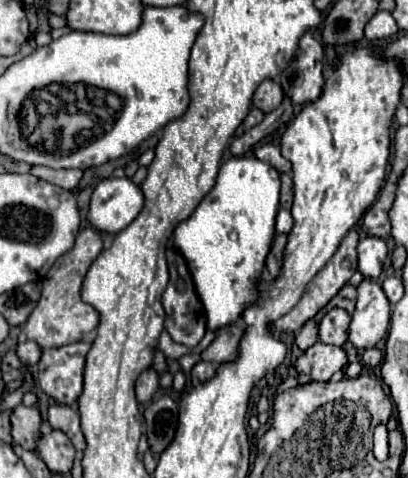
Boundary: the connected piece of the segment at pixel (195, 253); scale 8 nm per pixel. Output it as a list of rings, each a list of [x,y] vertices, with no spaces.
[[[255,156],[229,158],[217,174],[213,190],[201,200],[197,210],[175,228],[175,246],[187,260],[197,294],[207,312],[207,328],[217,330],[225,324],[233,324],[245,312],[245,304],[253,304],[253,280],[261,280],[265,268],[265,256],[275,240],[275,220],[279,210],[279,174],[267,162]]]

